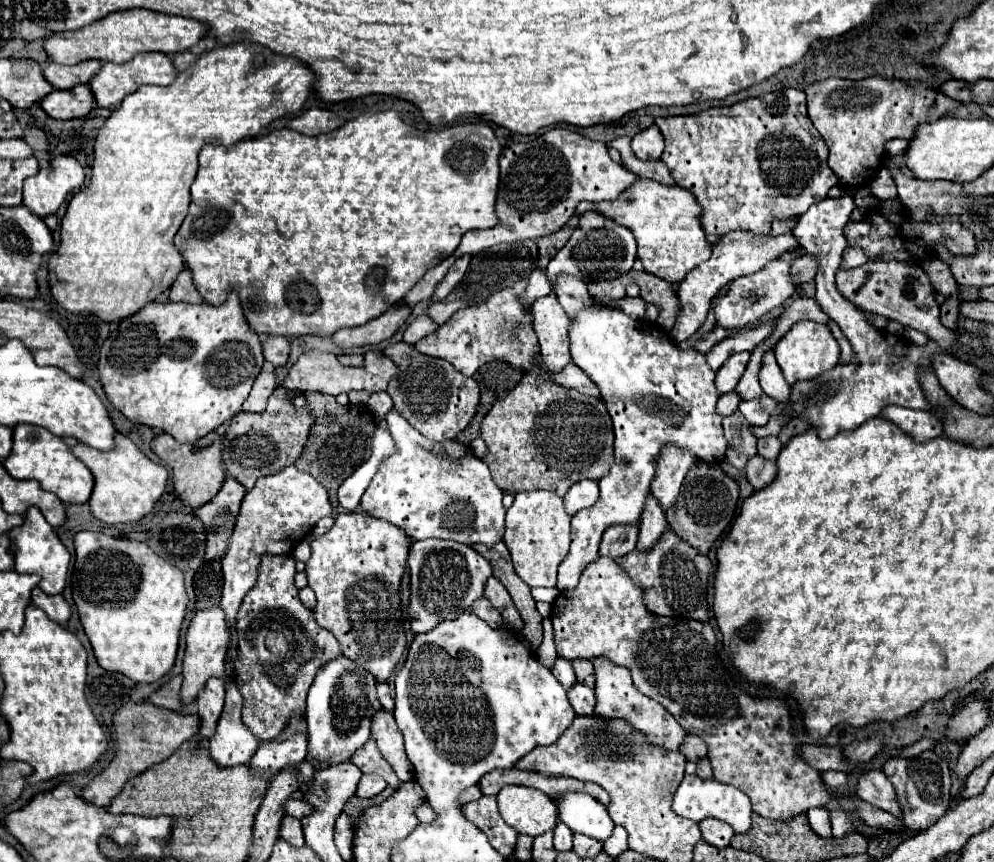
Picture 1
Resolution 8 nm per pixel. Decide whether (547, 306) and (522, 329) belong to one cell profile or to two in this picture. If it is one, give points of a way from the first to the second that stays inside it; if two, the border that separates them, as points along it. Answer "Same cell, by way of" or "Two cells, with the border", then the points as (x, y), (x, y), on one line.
Two cells, with the border (531, 304), (534, 329), (539, 341), (541, 360), (545, 370), (547, 372), (560, 372), (568, 363), (572, 362)

